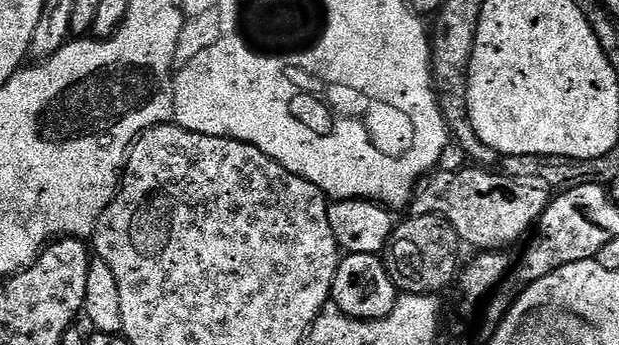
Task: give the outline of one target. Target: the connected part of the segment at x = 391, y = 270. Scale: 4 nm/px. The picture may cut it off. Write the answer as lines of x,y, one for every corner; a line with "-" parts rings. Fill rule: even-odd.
415,215
408,218
406,225
397,224
388,239
388,245
384,255
385,267
391,281
399,292
410,295
439,294
451,280
455,280
460,260
458,261
458,249
460,243
457,231
440,215

